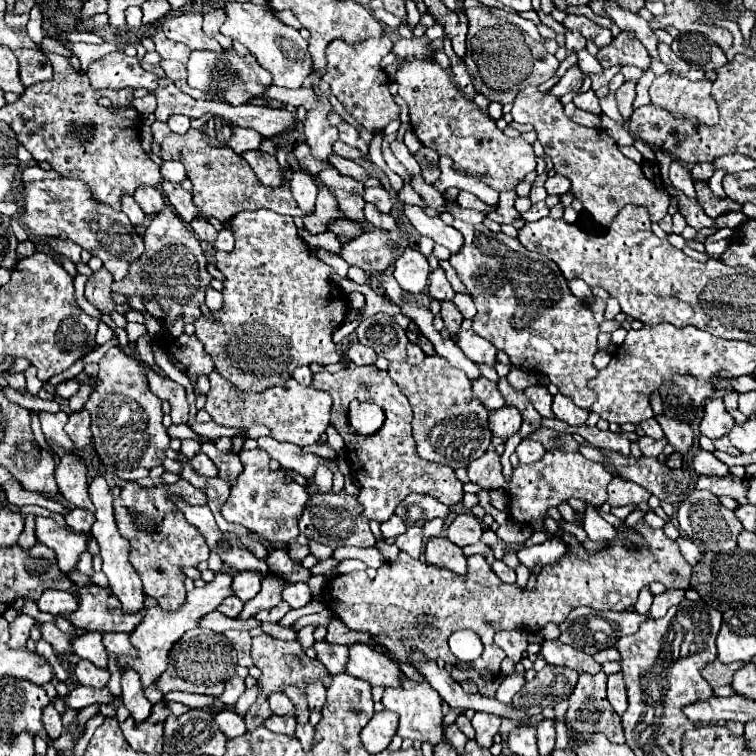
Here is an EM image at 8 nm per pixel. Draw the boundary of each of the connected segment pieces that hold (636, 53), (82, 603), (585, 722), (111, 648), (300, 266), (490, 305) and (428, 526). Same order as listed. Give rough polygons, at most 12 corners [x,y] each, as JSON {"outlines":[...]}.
{"outlines":[[[622,30],[598,50],[602,68],[632,64],[650,68],[646,48]],[[78,588],[74,628],[132,632],[146,610],[124,614],[110,588]],[[580,674],[568,698],[568,734],[602,732],[622,744],[606,674]],[[104,634],[104,646],[112,654],[132,654],[128,634]],[[240,212],[196,338],[236,388],[340,360],[348,296],[290,216]],[[462,220],[472,330],[590,410],[600,330],[550,258]],[[442,518],[426,522],[422,530],[426,538],[440,536],[444,530]]]}

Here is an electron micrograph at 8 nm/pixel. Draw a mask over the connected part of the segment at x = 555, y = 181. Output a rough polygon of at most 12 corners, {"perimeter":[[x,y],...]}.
{"perimeter":[[554,174],[546,180],[544,188],[548,194],[566,194],[570,180]]}

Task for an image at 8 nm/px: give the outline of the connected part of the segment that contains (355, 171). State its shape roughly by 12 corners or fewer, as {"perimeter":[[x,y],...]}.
{"perimeter":[[332,154],[328,162],[340,174],[366,182],[366,170],[358,162]]}

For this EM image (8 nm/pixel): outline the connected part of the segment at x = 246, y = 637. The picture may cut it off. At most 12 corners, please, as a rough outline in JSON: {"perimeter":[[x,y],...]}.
{"perimeter":[[226,630],[224,636],[238,652],[238,666],[254,666],[250,658],[250,634]]}

